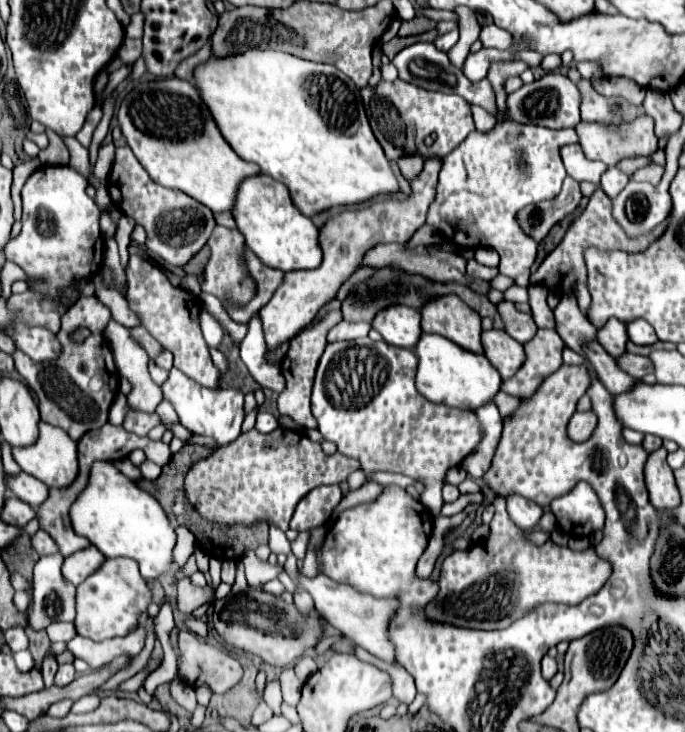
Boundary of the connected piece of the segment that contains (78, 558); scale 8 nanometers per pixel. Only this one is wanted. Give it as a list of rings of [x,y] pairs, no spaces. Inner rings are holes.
[[[90,545],[86,551],[78,551],[78,555],[70,555],[64,559],[62,565],[62,575],[72,583],[72,585],[80,585],[88,575],[92,575],[100,563],[104,563],[104,555]]]

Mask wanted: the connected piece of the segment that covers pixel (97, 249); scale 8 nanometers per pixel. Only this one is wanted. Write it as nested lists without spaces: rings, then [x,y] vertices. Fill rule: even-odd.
[[[70,165],[36,169],[22,187],[22,231],[4,247],[8,261],[20,265],[32,279],[46,279],[46,285],[38,287],[38,283],[32,283],[30,289],[50,291],[58,301],[58,291],[66,291],[70,297],[76,295],[74,283],[80,281],[84,269],[86,275],[94,275],[102,267],[104,239],[98,227],[100,213],[86,195],[86,187],[88,179]]]

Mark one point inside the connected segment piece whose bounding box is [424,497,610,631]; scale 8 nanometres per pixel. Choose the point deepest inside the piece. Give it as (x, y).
(473, 585)

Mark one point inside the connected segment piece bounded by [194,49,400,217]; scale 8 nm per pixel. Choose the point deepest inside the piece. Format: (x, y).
(259, 100)

